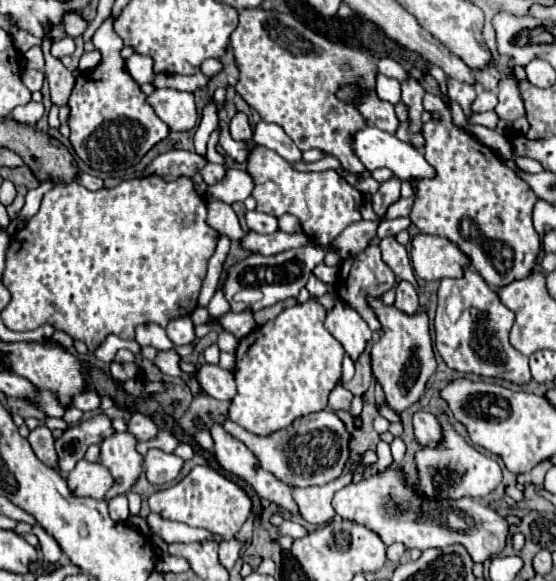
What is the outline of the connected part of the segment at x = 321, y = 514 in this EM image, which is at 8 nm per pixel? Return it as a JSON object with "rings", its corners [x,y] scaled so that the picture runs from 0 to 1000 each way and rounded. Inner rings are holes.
{"rings":[[[631,816],[621,823],[606,823],[585,836],[559,836],[559,840],[527,840],[527,861],[534,864],[538,885],[556,898],[556,902],[574,902],[581,905],[603,888],[599,878],[599,850],[624,836],[631,826]]]}

